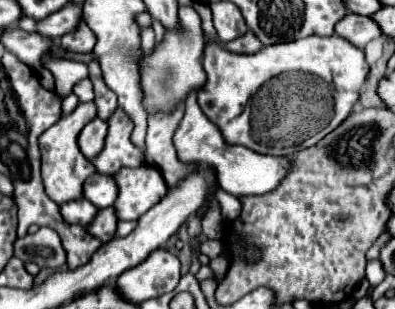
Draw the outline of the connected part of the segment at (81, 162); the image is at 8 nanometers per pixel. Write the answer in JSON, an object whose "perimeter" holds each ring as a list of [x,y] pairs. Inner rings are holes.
{"perimeter":[[[92,101],[90,103],[80,103],[70,115],[62,117],[54,127],[50,127],[38,139],[42,183],[44,183],[46,195],[52,201],[56,201],[58,205],[82,197],[82,181],[86,181],[86,177],[90,177],[94,173],[94,169],[90,169],[90,161],[86,157],[82,157],[82,153],[76,145],[78,133],[82,131],[82,125],[86,125],[86,121],[90,121],[90,117],[96,117],[96,105]]]}

